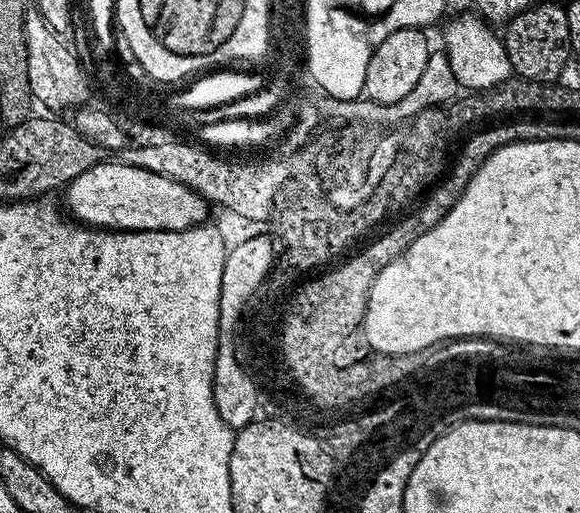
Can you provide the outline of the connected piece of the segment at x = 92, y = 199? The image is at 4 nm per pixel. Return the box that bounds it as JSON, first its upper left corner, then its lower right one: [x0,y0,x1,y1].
[66,159,209,231]

